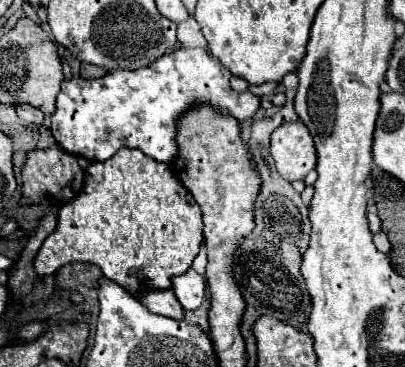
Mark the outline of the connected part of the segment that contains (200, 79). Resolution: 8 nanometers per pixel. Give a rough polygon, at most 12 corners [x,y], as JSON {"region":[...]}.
{"region":[[204,48],[138,70],[62,82],[58,146],[90,162],[138,148],[178,154],[194,106],[238,122],[260,98],[234,92]]}

